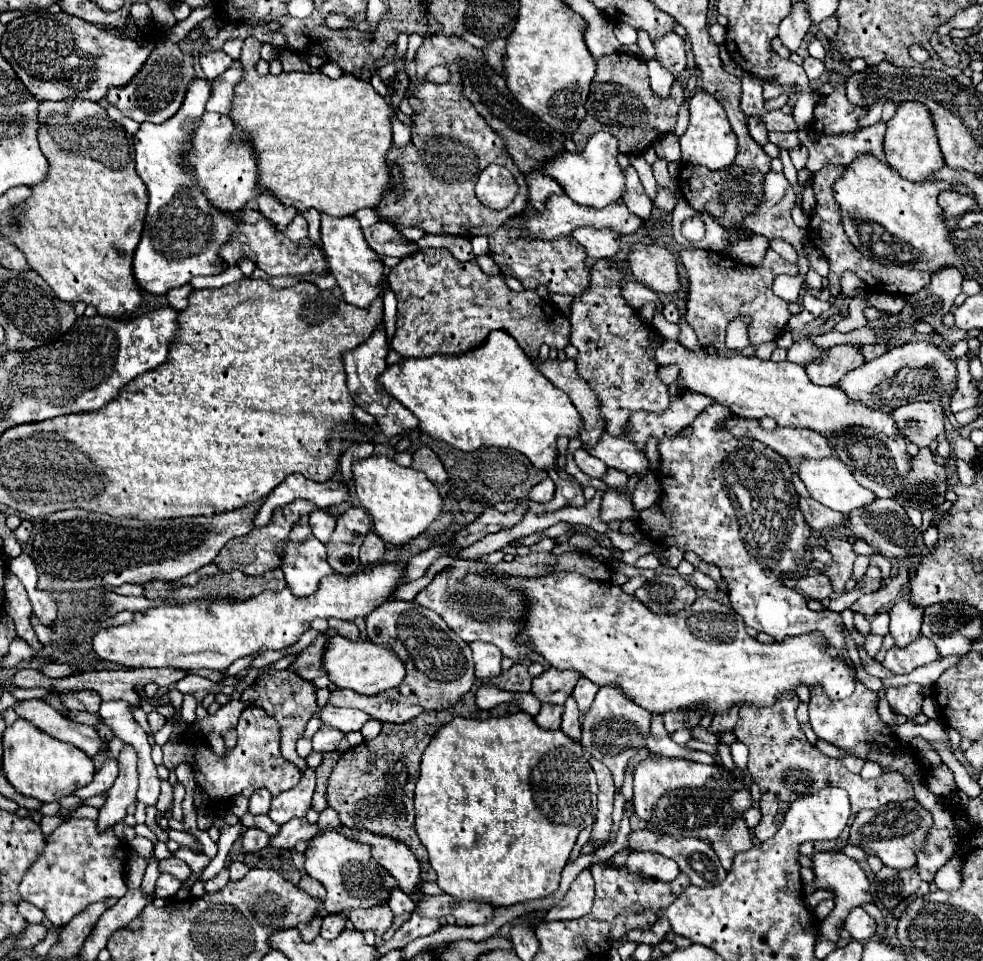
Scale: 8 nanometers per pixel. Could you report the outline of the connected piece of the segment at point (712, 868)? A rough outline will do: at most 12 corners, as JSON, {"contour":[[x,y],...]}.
{"contour":[[630,834],[634,850],[676,860],[694,886],[724,880],[716,852],[698,838]]}

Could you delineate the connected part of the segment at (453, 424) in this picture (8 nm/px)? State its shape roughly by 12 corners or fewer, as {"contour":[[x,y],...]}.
{"contour":[[502,330],[378,380],[422,432],[556,468],[580,414]]}

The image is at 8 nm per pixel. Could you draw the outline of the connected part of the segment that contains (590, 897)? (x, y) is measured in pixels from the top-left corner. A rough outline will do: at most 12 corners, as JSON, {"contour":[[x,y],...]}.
{"contour":[[586,868],[544,920],[582,918],[594,902]]}

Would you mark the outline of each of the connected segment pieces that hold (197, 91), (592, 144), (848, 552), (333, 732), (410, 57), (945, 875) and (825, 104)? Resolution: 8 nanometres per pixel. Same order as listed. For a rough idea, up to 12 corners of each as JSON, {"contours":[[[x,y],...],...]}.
{"contours":[[[196,78],[134,134],[148,212],[132,274],[150,294],[224,270],[236,230],[180,166],[210,98]],[[598,132],[582,152],[556,154],[540,172],[576,204],[620,200],[616,138]],[[844,538],[826,542],[824,570],[834,592],[844,592],[858,554]],[[322,726],[314,738],[316,752],[338,748],[344,732]],[[417,33],[409,36],[404,65],[414,60],[424,38]],[[954,856],[934,878],[938,890],[962,886],[962,856]],[[840,74],[836,90],[816,104],[812,128],[852,132],[866,110],[848,102]]]}

